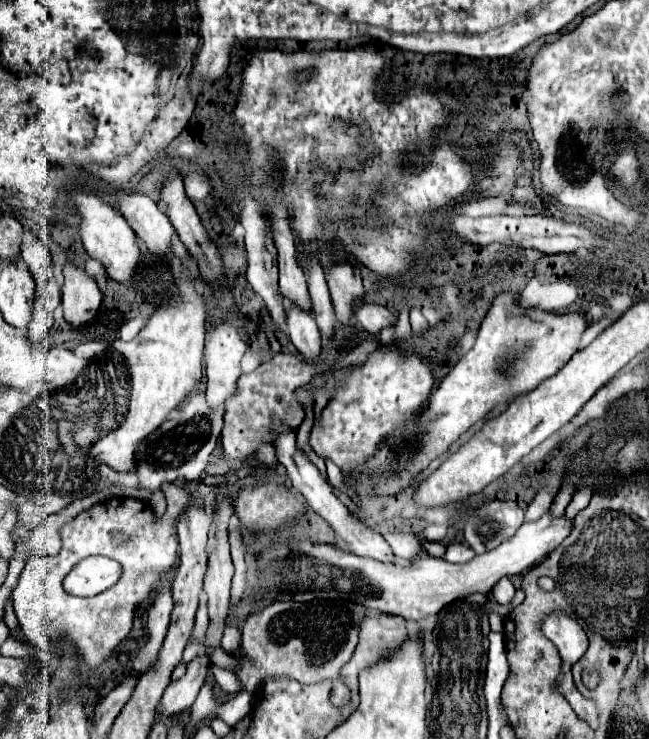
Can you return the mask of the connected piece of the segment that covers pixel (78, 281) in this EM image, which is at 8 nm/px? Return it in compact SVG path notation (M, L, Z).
M66 264L64 288L62 288L64 320L74 328L80 328L96 316L100 302L102 302L102 294L96 282L88 278L82 268Z

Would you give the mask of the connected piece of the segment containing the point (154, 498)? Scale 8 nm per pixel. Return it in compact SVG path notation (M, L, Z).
M161 490L152 493L149 503L156 512L157 516L161 516L165 512L166 499Z

